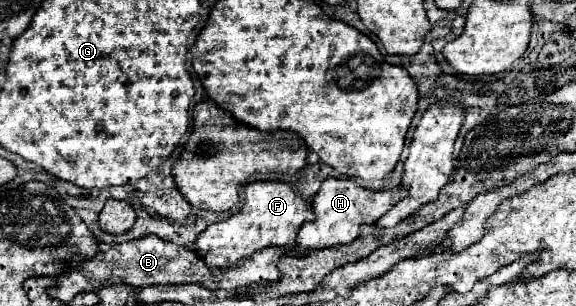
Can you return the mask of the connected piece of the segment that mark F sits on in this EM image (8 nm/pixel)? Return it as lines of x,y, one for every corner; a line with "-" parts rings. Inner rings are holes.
279,180
251,182
245,186
245,202
241,210
207,228
195,242
195,252
199,252
199,256
211,268
231,266
237,264
241,258
251,256
267,246
293,248
301,224
311,222
313,218
315,216
311,202
305,200
299,192
295,192
289,184

